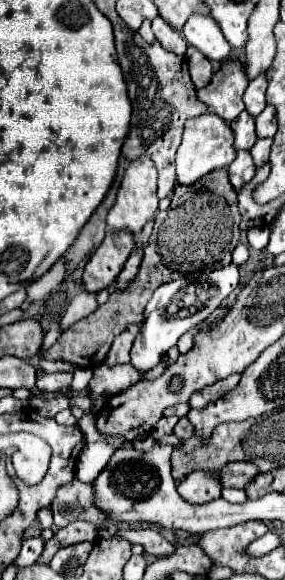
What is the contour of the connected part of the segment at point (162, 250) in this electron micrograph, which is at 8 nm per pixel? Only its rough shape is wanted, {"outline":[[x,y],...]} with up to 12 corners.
{"outline":[[226,168],[172,190],[136,278],[46,360],[104,362],[158,286],[224,266],[240,242]]}

